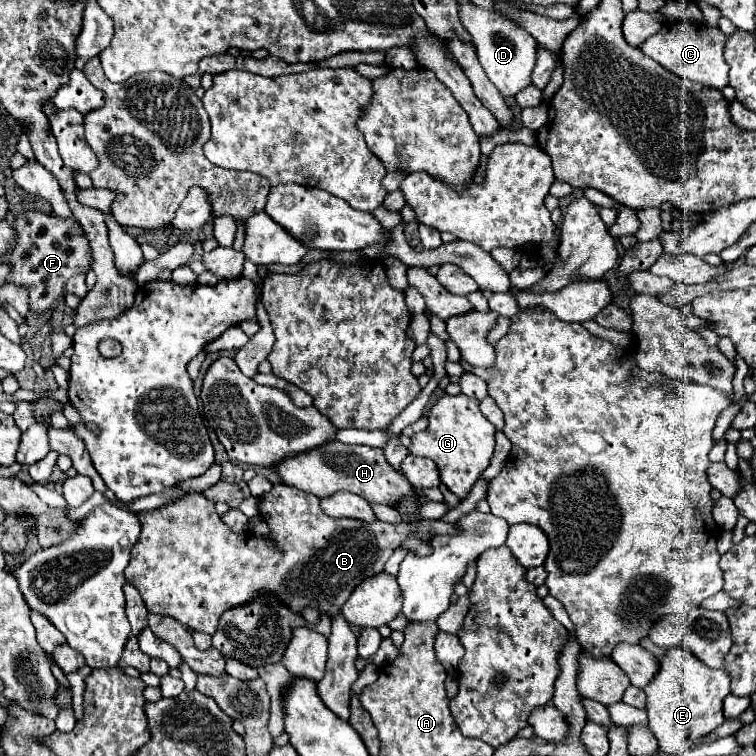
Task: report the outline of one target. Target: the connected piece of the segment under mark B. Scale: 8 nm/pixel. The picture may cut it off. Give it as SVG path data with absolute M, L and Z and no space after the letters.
M275 486L273 490L269 490L267 494L263 494L263 496L259 498L259 516L267 522L267 526L269 526L269 530L271 530L271 540L275 542L277 548L273 548L273 546L269 544L269 540L257 538L257 536L253 536L253 534L249 534L249 532L247 532L247 534L235 534L235 532L231 532L229 526L225 526L225 524L221 522L221 518L217 516L215 504L209 502L203 494L191 494L187 500L183 500L183 502L179 502L179 504L173 504L173 506L169 506L169 508L155 508L155 510L149 510L149 512L141 512L141 514L139 514L139 520L141 520L141 536L139 536L139 540L135 542L133 550L131 550L131 562L129 562L129 566L125 568L125 578L127 578L127 582L131 582L131 584L141 592L141 598L143 598L147 610L153 612L153 614L173 616L175 620L179 620L179 622L191 626L193 630L213 634L215 628L217 628L219 616L221 616L229 606L239 606L241 602L249 602L249 598L255 598L259 590L267 590L267 592L277 594L281 602L287 602L293 612L301 612L305 606L311 606L311 608L315 608L315 610L323 610L323 612L327 612L329 616L333 616L333 614L339 612L339 608L345 604L345 600L351 596L351 592L355 590L357 584L361 584L365 578L369 578L369 576L373 576L373 574L377 574L377 572L381 572L381 570L385 568L387 558L393 554L393 550L395 550L405 538L417 534L417 538L429 540L429 538L433 538L435 534L445 534L445 532L455 530L453 524L445 524L445 522L441 522L441 520L421 520L421 522L417 522L417 524L407 524L407 522L405 522L405 524L387 524L387 522L381 522L381 520L379 520L379 522L373 522L373 524L369 524L369 522L365 524L365 522L361 522L361 520L351 520L351 518L331 518L331 516L327 516L327 514L321 510L321 506L319 506L321 500L319 500L315 494L305 494L305 492L299 492L299 490L295 490L295 492L291 492L291 490L285 492L285 490L281 490L281 488L287 488L287 486Z

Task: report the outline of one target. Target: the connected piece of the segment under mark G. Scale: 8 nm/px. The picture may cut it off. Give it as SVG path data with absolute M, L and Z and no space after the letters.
M467 394L441 396L429 410L429 426L423 436L411 438L409 452L413 456L431 458L441 474L441 482L449 486L461 500L477 482L479 474L489 466L495 446L495 426L479 410L479 400Z

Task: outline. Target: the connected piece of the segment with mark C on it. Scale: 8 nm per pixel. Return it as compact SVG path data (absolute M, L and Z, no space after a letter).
M695 22L665 24L657 34L649 36L639 48L643 50L643 54L659 62L669 72L675 72L691 82L699 82L703 86L711 86L717 90L727 86L729 66L723 60L725 34L719 28L707 28L705 24L695 24Z

